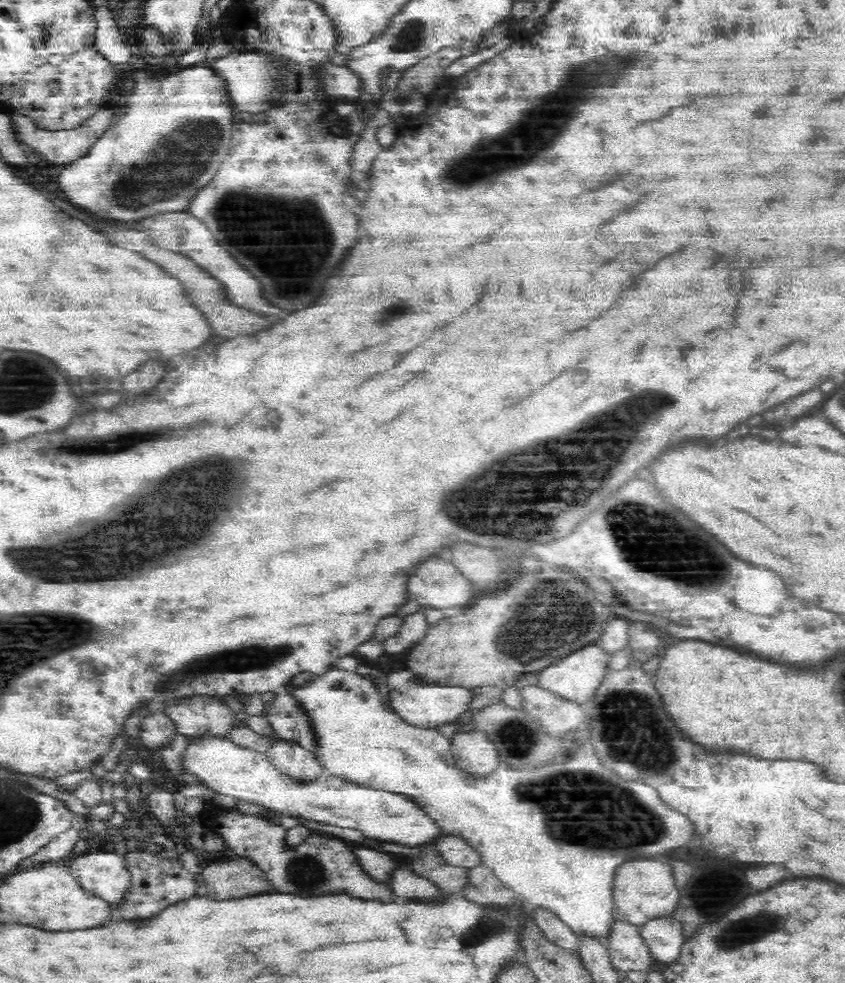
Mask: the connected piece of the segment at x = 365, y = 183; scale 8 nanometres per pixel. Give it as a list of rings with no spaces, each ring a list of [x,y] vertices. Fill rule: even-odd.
[[[360,134],[358,142],[352,146],[349,157],[349,180],[354,182],[356,189],[366,191],[369,186],[368,168],[376,154],[381,151],[381,145],[374,134]]]

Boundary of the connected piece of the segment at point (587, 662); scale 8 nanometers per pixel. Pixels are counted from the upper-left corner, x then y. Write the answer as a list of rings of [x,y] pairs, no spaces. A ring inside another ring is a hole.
[[[594,644],[587,645],[568,656],[563,657],[556,664],[543,668],[538,673],[538,683],[542,691],[548,691],[560,699],[566,699],[577,704],[588,705],[595,690],[600,686],[607,671],[606,662],[610,656]]]

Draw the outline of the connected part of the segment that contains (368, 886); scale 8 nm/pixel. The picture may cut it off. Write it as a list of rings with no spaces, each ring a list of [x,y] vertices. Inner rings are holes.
[[[224,808],[224,811],[200,814],[209,828],[221,834],[227,846],[234,850],[238,858],[250,859],[260,870],[266,872],[268,882],[276,886],[280,894],[294,896],[328,896],[328,894],[346,894],[364,902],[394,902],[394,892],[390,886],[376,882],[359,863],[354,850],[346,846],[342,838],[311,832],[309,837],[293,849],[284,847],[285,829],[272,825],[254,815],[245,815],[236,809]],[[308,856],[308,858],[296,858]]]

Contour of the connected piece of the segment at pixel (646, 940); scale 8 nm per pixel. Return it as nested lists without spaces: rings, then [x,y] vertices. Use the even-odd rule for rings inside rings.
[[[658,916],[640,925],[639,935],[655,965],[676,960],[684,942],[681,924],[670,916]]]

